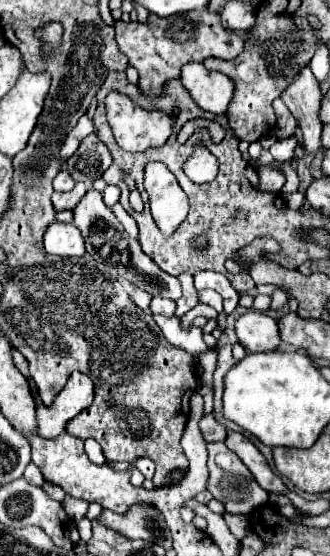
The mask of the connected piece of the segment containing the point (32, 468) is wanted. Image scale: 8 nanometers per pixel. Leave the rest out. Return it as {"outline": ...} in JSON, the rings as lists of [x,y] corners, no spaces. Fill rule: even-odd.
{"outline":[[[30,463],[30,465],[26,467],[26,471],[24,471],[24,479],[26,479],[28,483],[32,483],[32,485],[42,485],[42,483],[44,483],[44,477],[42,477],[40,469],[38,469],[34,463]]]}

